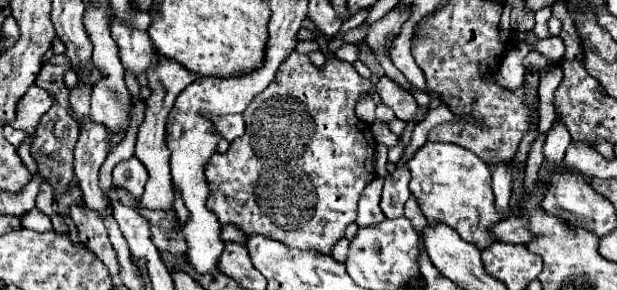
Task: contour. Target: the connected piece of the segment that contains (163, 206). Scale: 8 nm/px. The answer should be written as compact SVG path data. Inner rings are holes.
M161 58L161 64L157 70L147 74L149 78L149 88L153 90L151 98L147 98L147 110L145 110L145 120L139 128L137 134L137 148L135 148L135 156L145 164L147 172L149 172L149 182L145 186L145 192L141 196L141 204L145 208L153 208L153 210L163 210L163 212L173 212L173 202L175 202L175 188L173 188L173 180L171 180L171 172L169 172L169 148L165 142L165 124L167 124L167 116L169 110L175 104L175 98L181 94L181 90L185 86L189 86L195 80L195 74L191 74L189 70L185 70L181 64Z

